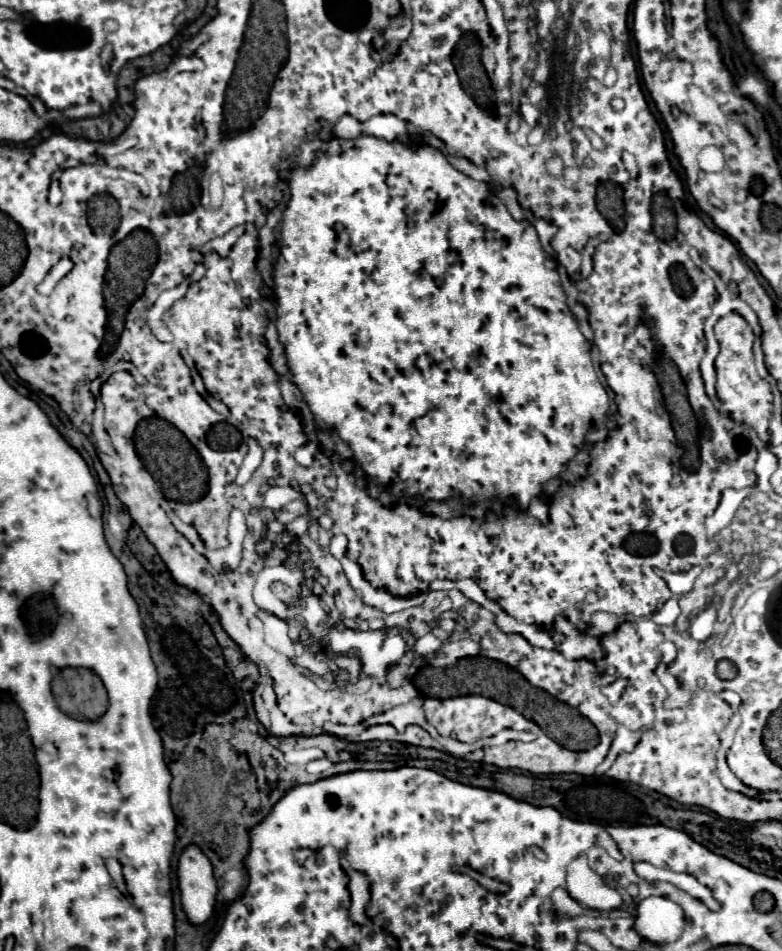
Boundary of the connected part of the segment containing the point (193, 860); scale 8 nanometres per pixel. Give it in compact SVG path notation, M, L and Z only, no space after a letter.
M190 845L178 861L178 887L182 893L182 909L192 925L204 925L216 905L216 879L208 857Z

